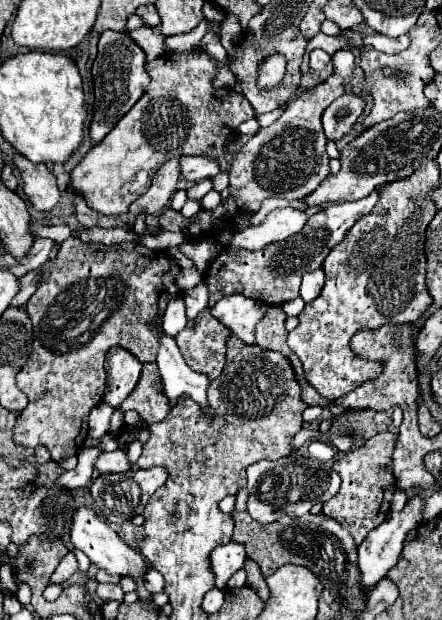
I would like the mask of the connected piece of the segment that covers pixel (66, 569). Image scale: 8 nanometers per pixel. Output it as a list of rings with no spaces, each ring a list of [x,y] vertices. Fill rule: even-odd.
[[[69,552],[69,554],[61,560],[61,564],[57,566],[57,570],[53,572],[53,576],[51,576],[51,584],[61,584],[61,582],[69,580],[77,570],[79,570],[79,564],[75,562],[75,554]]]

